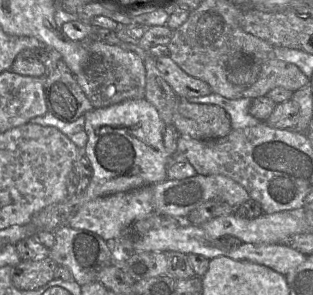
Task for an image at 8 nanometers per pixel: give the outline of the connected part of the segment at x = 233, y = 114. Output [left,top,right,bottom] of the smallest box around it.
[186,92,261,130]

